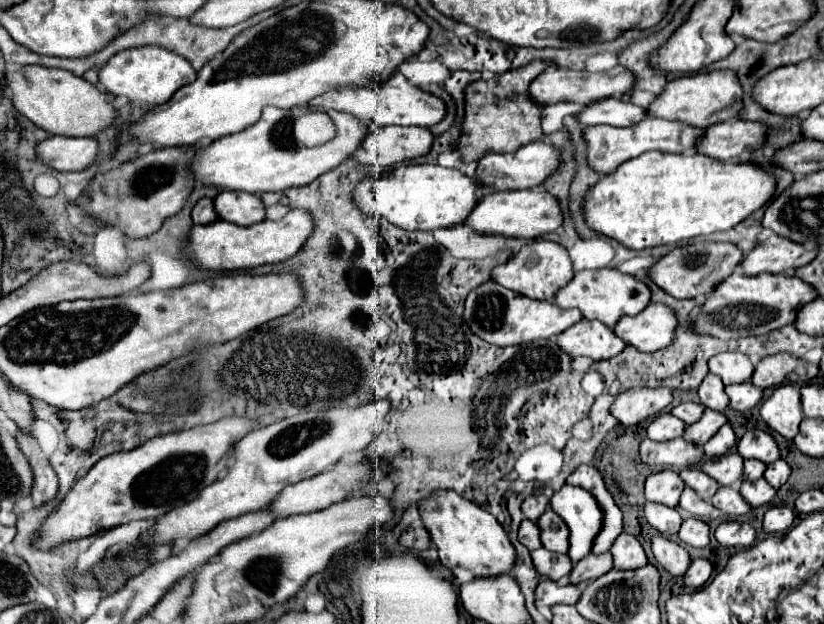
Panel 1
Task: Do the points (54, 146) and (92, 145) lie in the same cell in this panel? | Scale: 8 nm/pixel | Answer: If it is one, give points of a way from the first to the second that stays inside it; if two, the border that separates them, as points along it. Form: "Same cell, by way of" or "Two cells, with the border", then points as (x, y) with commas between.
Same cell, by way of (73, 146)

